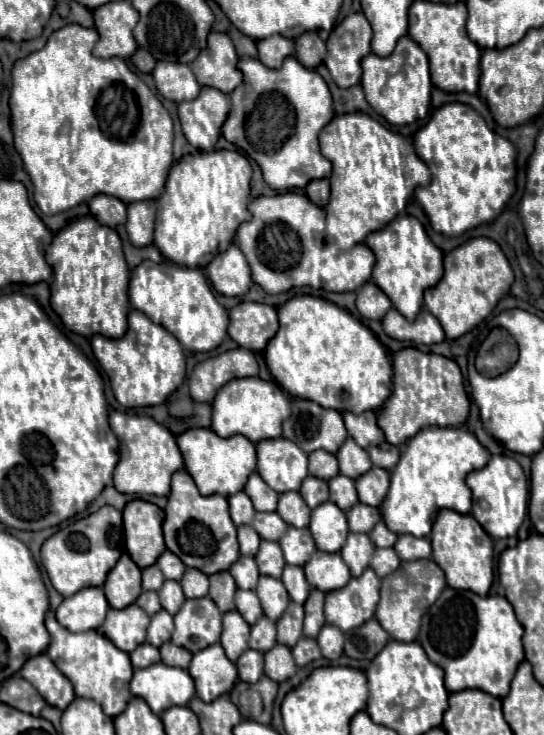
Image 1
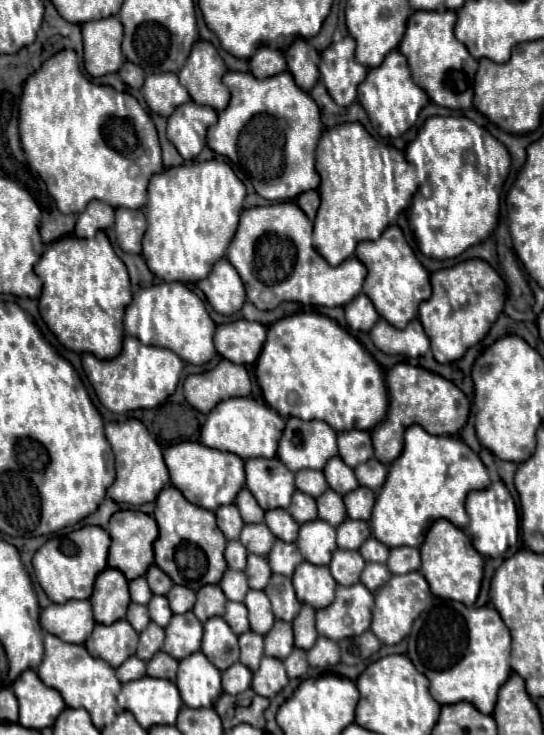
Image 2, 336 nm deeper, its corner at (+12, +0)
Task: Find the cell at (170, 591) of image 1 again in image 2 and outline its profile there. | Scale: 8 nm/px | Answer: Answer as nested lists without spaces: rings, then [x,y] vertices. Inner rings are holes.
[[[154,595],[152,601],[148,603],[148,611],[150,611],[150,619],[156,621],[160,627],[166,627],[172,617],[172,609],[164,595]]]

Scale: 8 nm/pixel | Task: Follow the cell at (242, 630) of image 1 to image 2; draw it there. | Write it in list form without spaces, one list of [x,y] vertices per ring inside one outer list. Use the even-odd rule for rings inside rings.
[[[212,617],[204,623],[204,637],[202,637],[202,653],[216,665],[220,671],[228,669],[232,663],[238,661],[238,637],[232,633],[228,623],[222,617]]]

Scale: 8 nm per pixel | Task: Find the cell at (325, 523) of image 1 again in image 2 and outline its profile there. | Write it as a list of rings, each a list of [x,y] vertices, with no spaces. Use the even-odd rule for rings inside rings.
[[[314,519],[300,525],[296,545],[306,561],[314,565],[328,565],[336,547],[336,529],[324,519]]]

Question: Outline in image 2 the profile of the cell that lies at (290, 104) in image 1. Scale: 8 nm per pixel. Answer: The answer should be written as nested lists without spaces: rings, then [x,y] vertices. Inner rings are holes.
[[[228,71],[224,85],[232,97],[228,107],[218,113],[218,123],[208,127],[208,147],[242,165],[256,193],[264,199],[294,199],[304,191],[318,189],[320,175],[314,167],[314,149],[324,127],[316,101],[294,83],[288,71],[266,79]]]

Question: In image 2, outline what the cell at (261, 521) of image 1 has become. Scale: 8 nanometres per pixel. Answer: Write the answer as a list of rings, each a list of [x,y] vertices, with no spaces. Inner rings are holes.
[[[264,523],[244,525],[242,535],[240,535],[240,543],[250,553],[256,553],[256,555],[266,555],[272,549],[272,541],[274,541],[274,535]]]

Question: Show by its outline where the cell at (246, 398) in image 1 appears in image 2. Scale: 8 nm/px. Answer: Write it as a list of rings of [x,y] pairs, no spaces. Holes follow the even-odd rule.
[[[230,397],[220,401],[206,417],[200,441],[206,447],[236,453],[242,459],[248,457],[274,457],[280,439],[280,429],[284,429],[284,419],[270,409],[266,403],[258,403],[252,397]]]

